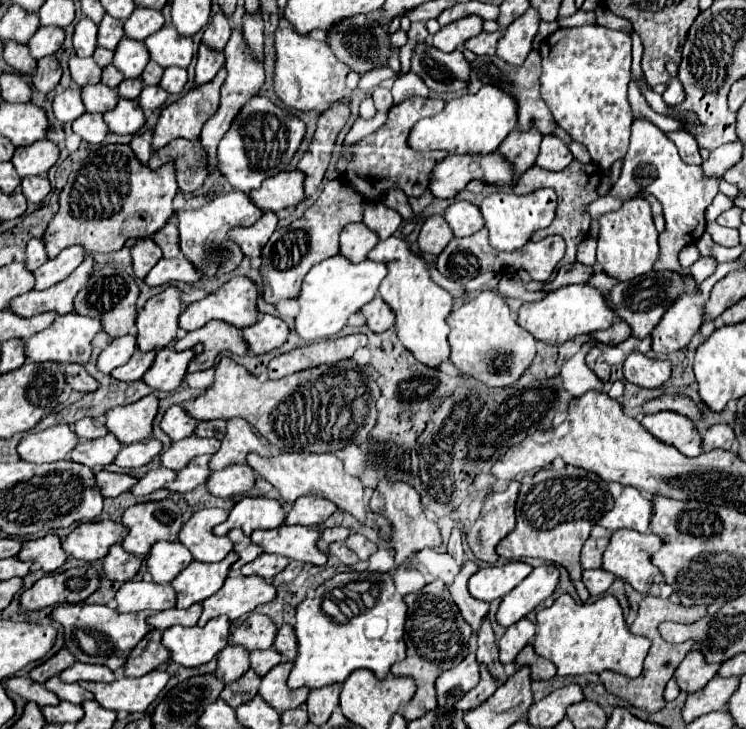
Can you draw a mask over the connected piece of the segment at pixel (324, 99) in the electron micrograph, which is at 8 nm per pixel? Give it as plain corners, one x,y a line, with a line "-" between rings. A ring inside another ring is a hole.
278,27
274,33
274,49
276,49
276,63
274,63
274,91
282,99
286,107
312,111
324,105
336,103
344,97
346,91
346,75
350,67
338,63
334,53
326,43
314,41
308,35
300,35
294,29

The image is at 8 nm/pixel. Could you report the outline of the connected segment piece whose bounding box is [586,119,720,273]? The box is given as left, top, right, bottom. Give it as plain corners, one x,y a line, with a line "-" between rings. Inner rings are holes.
636,119
632,123
630,147
628,147
628,153
624,155
620,179
612,187
614,197
610,197
610,193
608,193
586,205
586,213
590,215
588,235
592,239
598,237
598,217
604,215
606,211
614,211
616,201
620,201
618,197
624,195
628,199
634,193
638,193
640,189
644,189
646,193
652,193
654,197
660,199
660,203
664,207
664,219
666,219
666,229
660,233
662,255
660,255
658,265
654,265
654,269
674,269
674,271
684,273
684,269
678,263
678,251
684,245
694,243
694,233
704,233
704,227
706,227
704,213
706,213
706,207
712,203
712,199
718,193
718,183
720,183
720,179
706,177
702,173
702,167
686,165
678,155
678,147
674,147
674,143
666,137
666,133
662,129
658,129
652,121
-
622,187
630,187
630,189
624,191

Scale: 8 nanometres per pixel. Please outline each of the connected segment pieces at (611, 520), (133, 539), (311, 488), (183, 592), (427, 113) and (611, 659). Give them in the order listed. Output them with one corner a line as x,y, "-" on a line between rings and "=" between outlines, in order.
626,487
622,495
616,499
612,511
608,511
598,525
608,529
636,529
648,531
654,513
654,503
650,497
644,497
636,487
=
170,499
140,503
124,511
122,525
128,527
128,535
120,545
128,553
144,557
156,541
176,539
182,527
182,513
=
282,453
276,457
260,457
260,455
250,455
250,459
246,459
246,463
266,481
270,481
282,495
282,499
286,503
296,501
302,495
318,495
324,499
330,499
340,511
354,515
360,523
368,521
368,515
374,517
372,511
368,511
368,505
364,503
364,487
360,483
360,479
348,475
344,471
342,461
332,455
332,453
=
232,551
230,555
226,555
226,559
218,563
192,561
170,581
170,585
176,591
176,607
188,609
190,605
200,603
206,597
214,595
224,585
224,579
228,577
228,569
236,559
238,559
236,553
=
410,97
400,105
394,105
388,111
388,121
372,135
364,137
354,145
354,157
352,161
346,161
342,155
338,161
338,171
344,181
348,181
356,191
362,195
368,195
368,201
378,201
384,191
390,187
402,187
408,197
418,197
424,193
424,189
430,183
434,167
448,155
446,151
416,151
408,145
410,129
422,119
432,117
444,109
442,99
430,99
430,97
=
562,593
552,607
538,611
534,649
558,667
558,675
584,675
612,669
626,677
638,677
650,647
650,639
630,633
614,595
602,595
594,603
576,603
568,593

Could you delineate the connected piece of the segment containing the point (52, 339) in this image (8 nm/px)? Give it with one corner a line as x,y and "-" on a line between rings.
68,313
68,315
60,315
58,319
54,319
54,323
32,335
26,341
26,357
28,361
34,363
42,363
42,361
58,361
58,363
88,363
90,355
92,355
92,339
102,331
102,321
94,319
94,317
84,317
84,315
76,315
76,313

